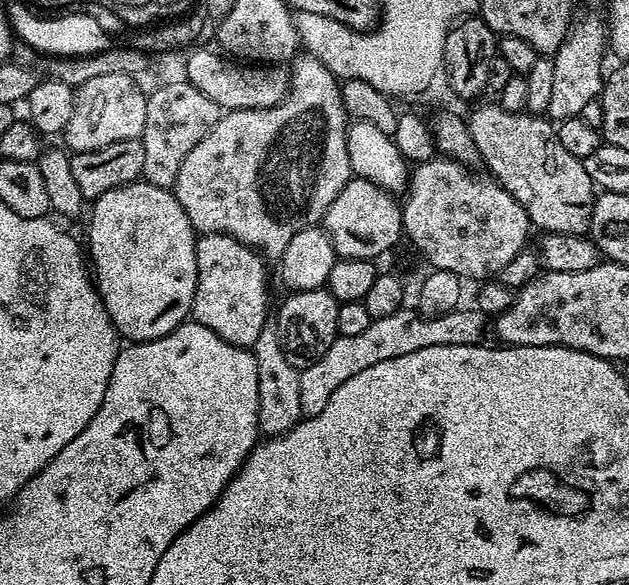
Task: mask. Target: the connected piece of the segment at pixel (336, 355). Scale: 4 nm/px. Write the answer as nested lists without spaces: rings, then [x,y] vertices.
[[[461,306],[452,310],[451,313],[435,318],[419,315],[411,308],[402,308],[391,316],[374,319],[371,326],[361,335],[347,337],[338,335],[327,352],[315,364],[309,365],[307,369],[301,371],[301,411],[306,417],[323,412],[327,400],[344,381],[383,360],[406,355],[407,352],[418,351],[419,348],[450,346],[451,344],[476,345],[482,341],[481,336],[485,322],[487,322],[486,315],[471,306],[470,308]]]

